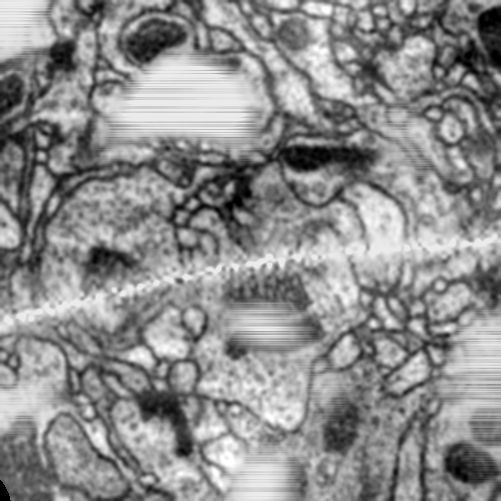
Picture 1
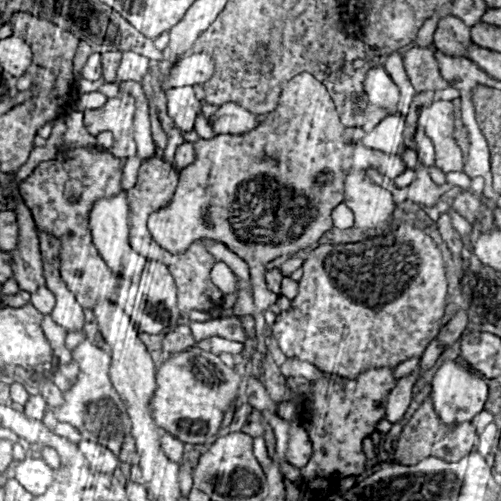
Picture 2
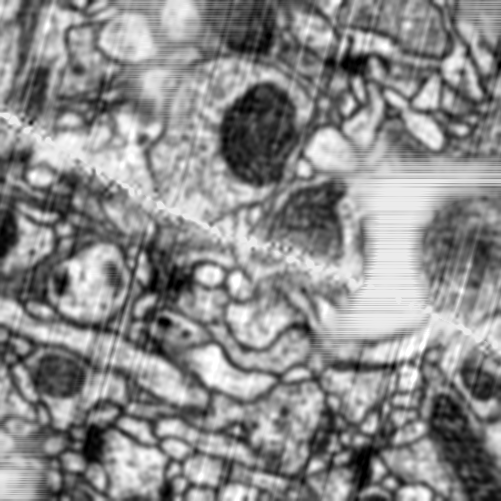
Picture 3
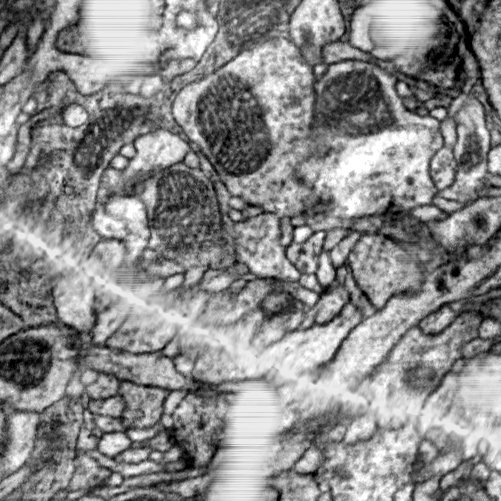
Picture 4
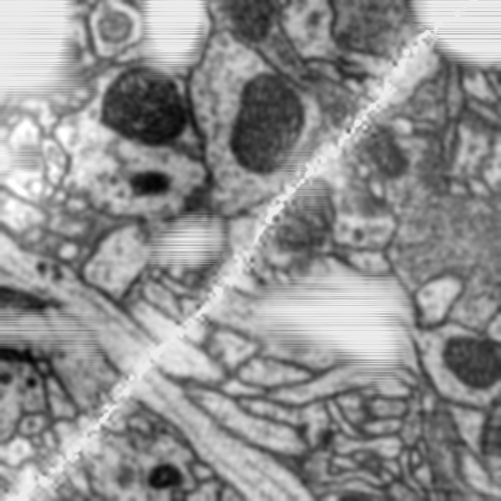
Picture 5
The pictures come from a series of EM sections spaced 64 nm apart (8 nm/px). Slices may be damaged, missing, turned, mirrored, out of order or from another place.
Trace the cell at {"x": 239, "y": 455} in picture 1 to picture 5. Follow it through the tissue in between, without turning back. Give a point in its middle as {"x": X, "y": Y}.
{"x": 402, "y": 126}

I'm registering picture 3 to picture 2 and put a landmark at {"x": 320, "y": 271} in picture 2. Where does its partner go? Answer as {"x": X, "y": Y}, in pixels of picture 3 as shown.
{"x": 245, "y": 185}

